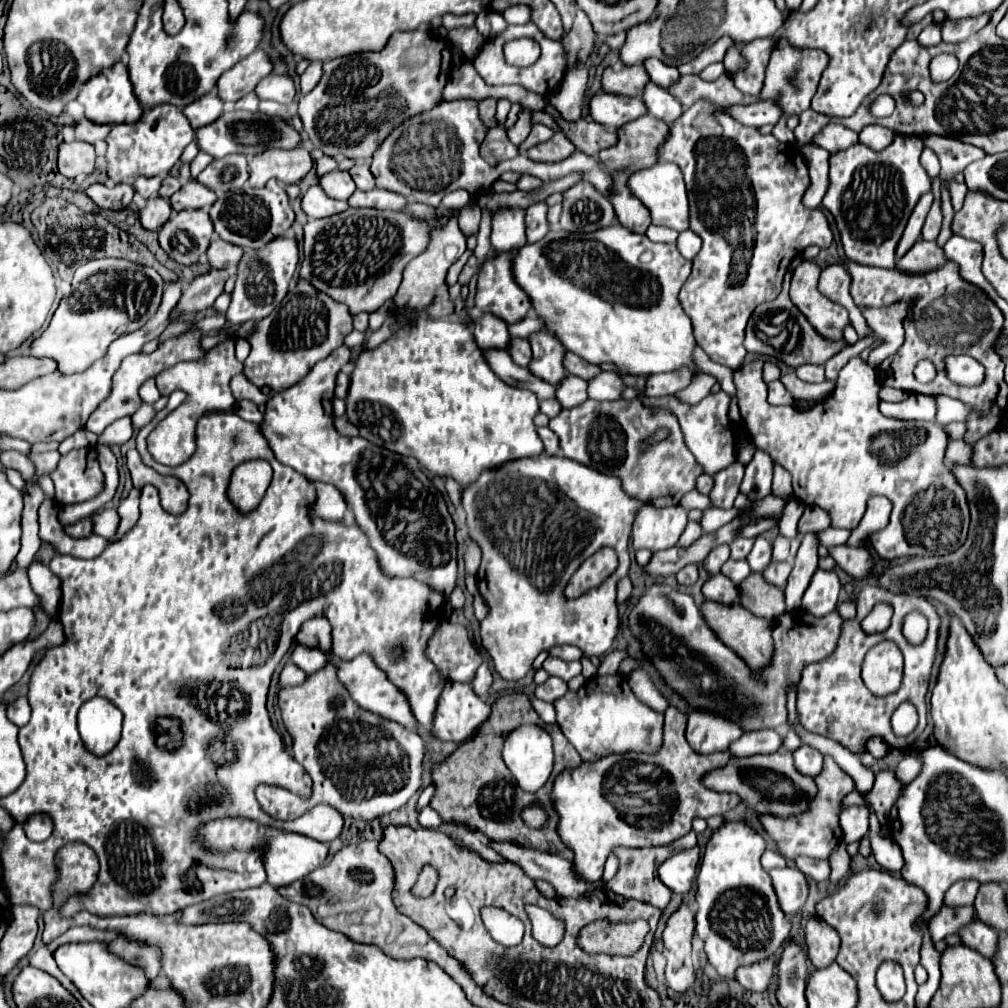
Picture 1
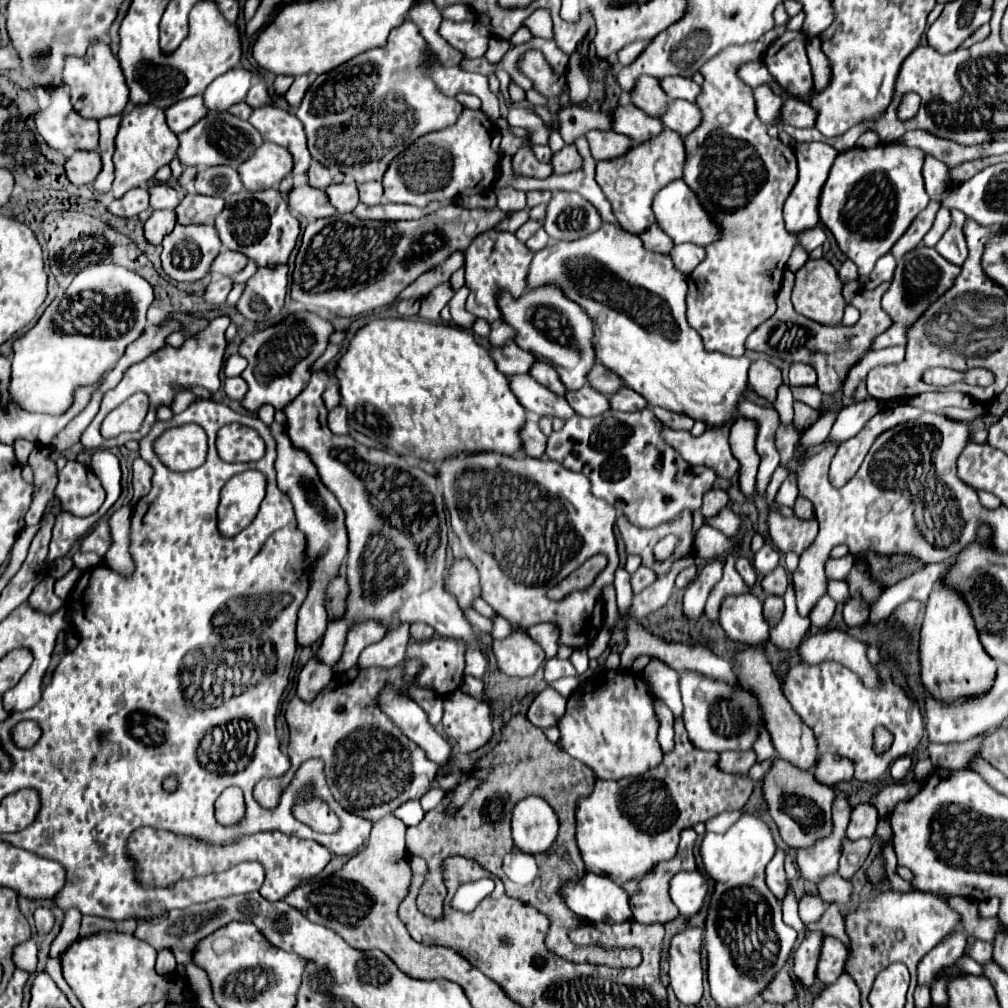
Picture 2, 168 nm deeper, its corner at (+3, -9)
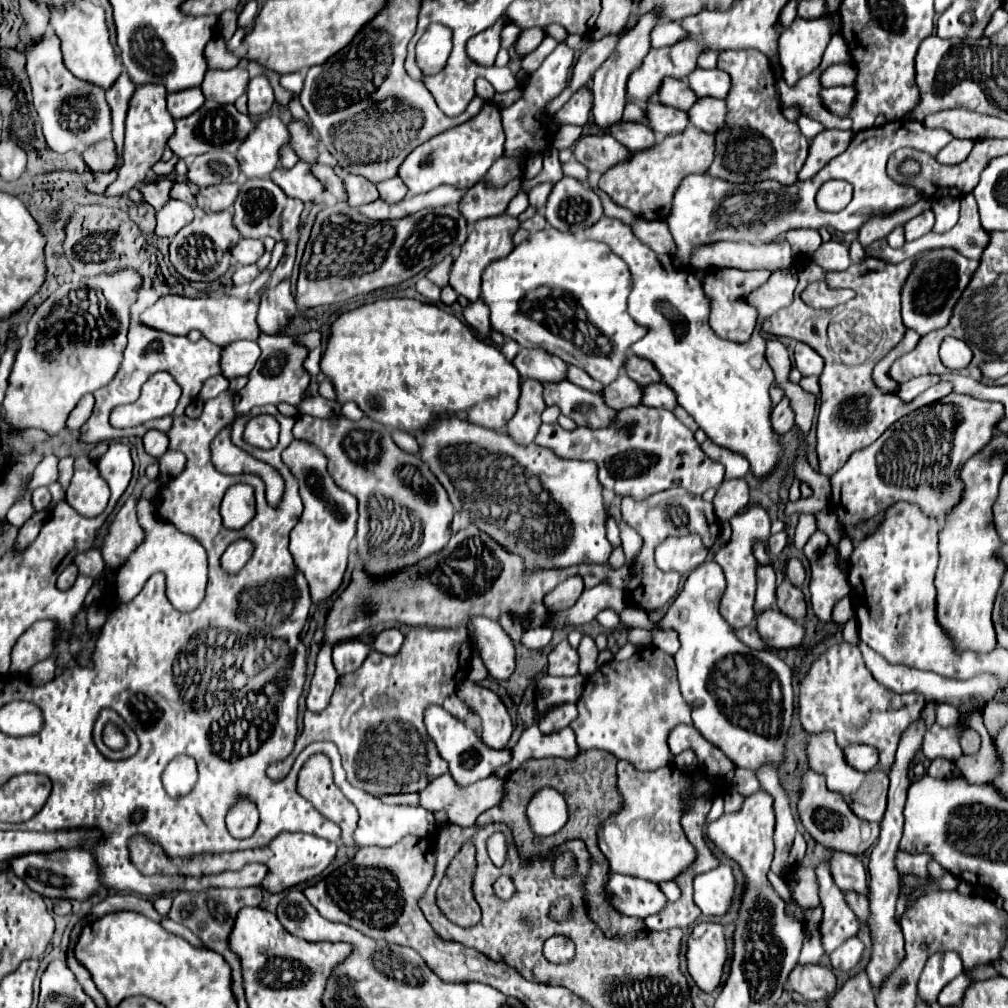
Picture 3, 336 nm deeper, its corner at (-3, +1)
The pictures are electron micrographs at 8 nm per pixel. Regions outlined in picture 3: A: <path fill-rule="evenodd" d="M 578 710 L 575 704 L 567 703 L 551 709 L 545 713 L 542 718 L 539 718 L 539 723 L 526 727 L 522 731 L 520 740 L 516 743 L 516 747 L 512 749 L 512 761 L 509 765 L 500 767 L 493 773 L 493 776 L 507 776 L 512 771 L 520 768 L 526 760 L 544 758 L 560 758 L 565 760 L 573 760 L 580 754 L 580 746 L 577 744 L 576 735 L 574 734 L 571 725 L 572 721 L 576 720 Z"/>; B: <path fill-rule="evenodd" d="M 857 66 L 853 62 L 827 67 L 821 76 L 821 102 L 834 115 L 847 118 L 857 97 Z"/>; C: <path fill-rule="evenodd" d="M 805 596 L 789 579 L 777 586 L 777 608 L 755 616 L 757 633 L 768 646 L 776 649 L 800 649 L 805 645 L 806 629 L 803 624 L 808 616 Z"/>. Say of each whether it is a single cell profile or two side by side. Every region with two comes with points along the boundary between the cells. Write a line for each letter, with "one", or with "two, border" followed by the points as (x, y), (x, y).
A: two, border (537, 724), (537, 727), (545, 734), (568, 726)
B: two, border (855, 83), (839, 85), (823, 88)
C: two, border (777, 607), (787, 616), (802, 623)

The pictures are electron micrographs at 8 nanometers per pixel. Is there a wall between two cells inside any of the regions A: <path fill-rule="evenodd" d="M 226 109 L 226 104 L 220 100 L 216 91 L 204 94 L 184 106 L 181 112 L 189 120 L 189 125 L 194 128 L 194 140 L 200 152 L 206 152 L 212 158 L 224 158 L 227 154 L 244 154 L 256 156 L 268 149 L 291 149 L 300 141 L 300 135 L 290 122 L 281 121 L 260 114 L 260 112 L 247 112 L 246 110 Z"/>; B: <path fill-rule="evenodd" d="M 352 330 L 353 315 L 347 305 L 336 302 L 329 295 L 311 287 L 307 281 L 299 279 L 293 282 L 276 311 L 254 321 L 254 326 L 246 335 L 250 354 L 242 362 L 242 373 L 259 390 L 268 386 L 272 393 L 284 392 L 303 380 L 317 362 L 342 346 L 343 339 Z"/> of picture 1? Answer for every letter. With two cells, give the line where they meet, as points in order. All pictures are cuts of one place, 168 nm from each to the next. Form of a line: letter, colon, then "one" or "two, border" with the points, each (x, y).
A: two, border (225, 108), (212, 121), (194, 129)
B: one

